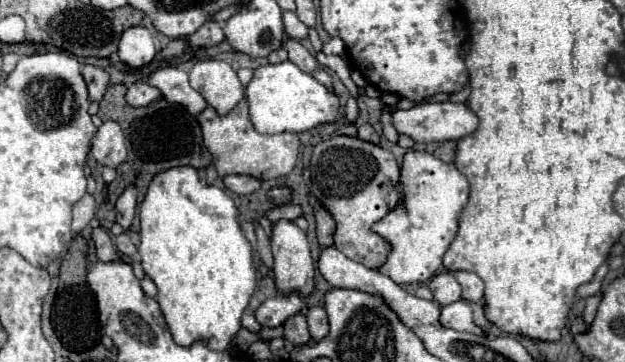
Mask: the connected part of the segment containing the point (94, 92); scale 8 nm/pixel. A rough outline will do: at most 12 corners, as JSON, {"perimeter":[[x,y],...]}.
{"perimeter":[[93,65],[83,67],[91,101],[101,101],[109,73]]}

